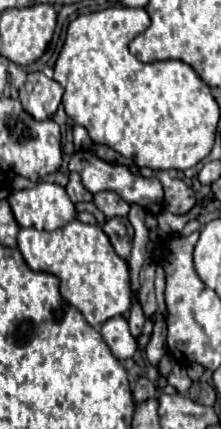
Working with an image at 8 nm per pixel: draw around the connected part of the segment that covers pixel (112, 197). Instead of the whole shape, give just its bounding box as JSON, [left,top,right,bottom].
[93,190,129,218]

